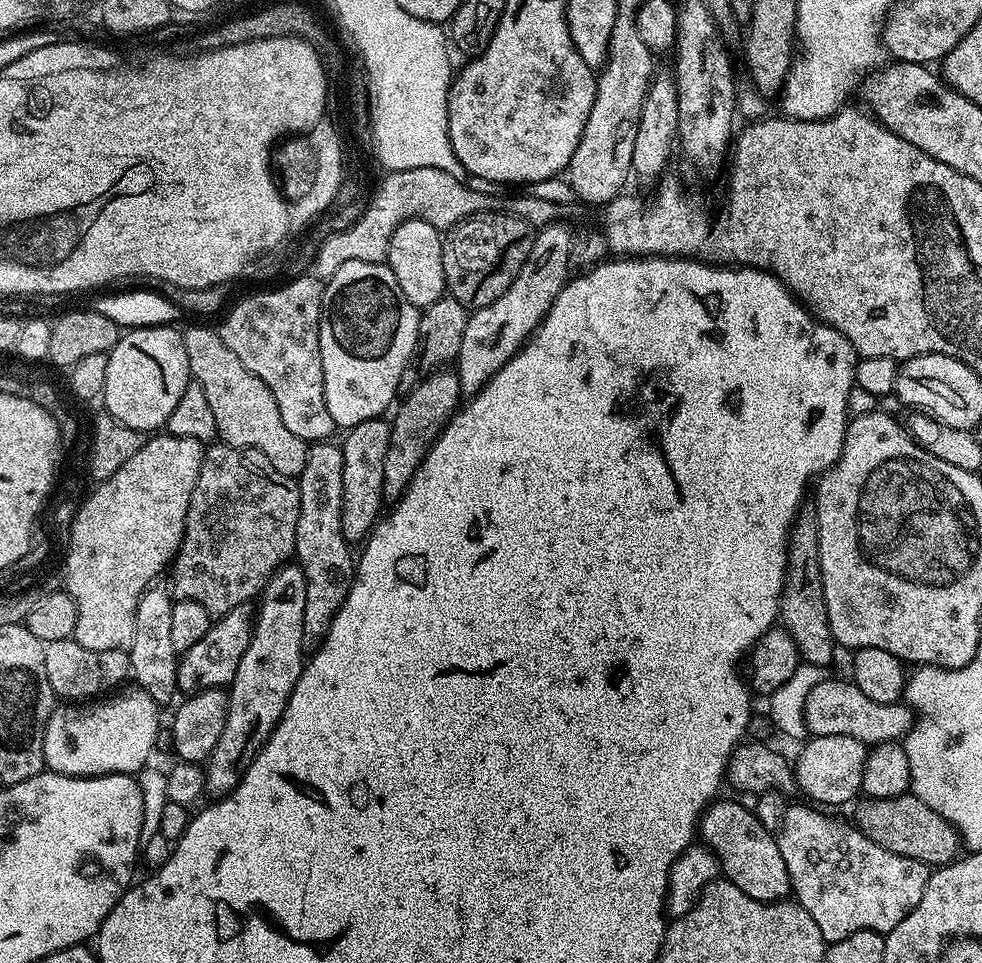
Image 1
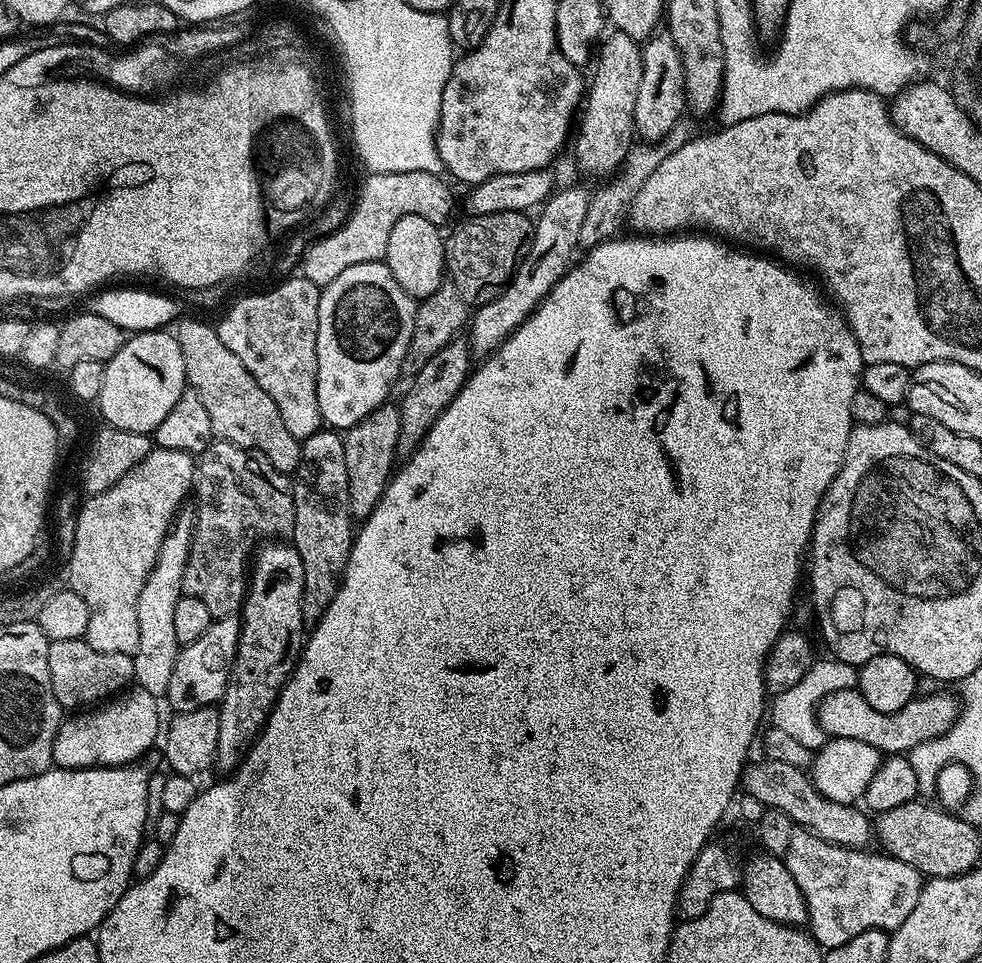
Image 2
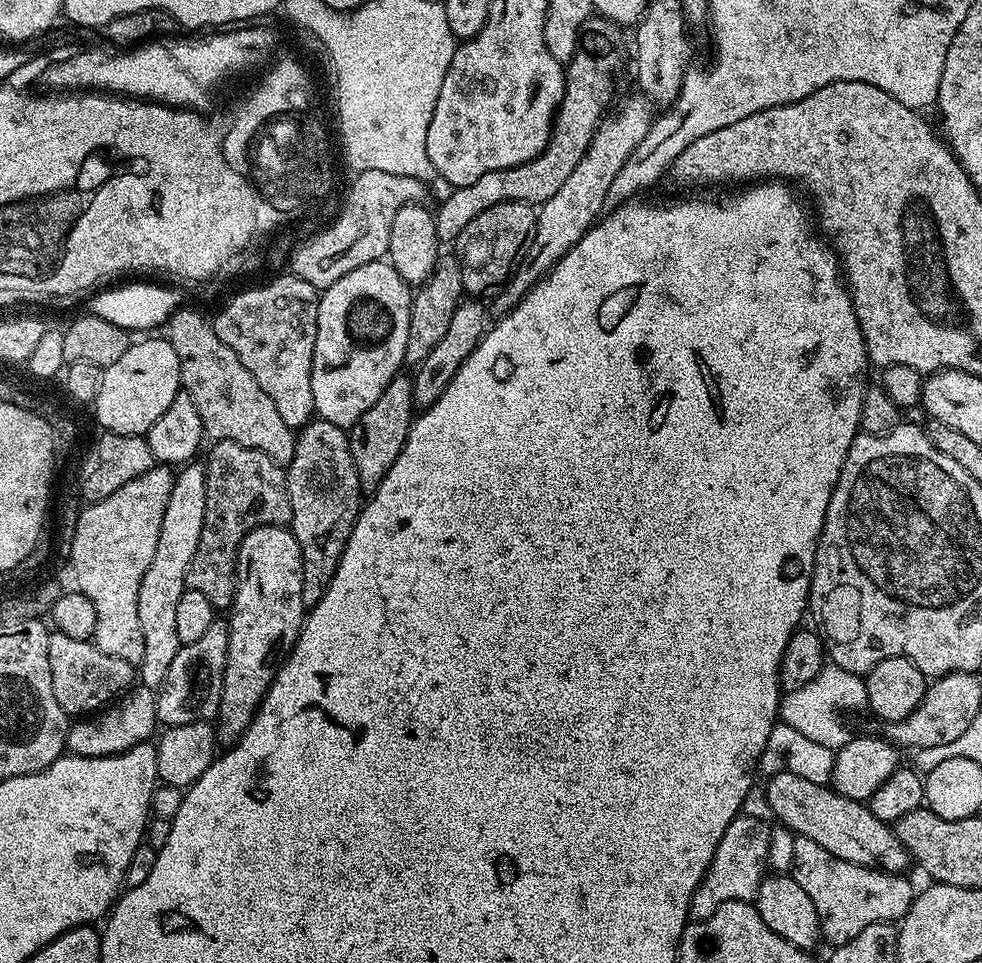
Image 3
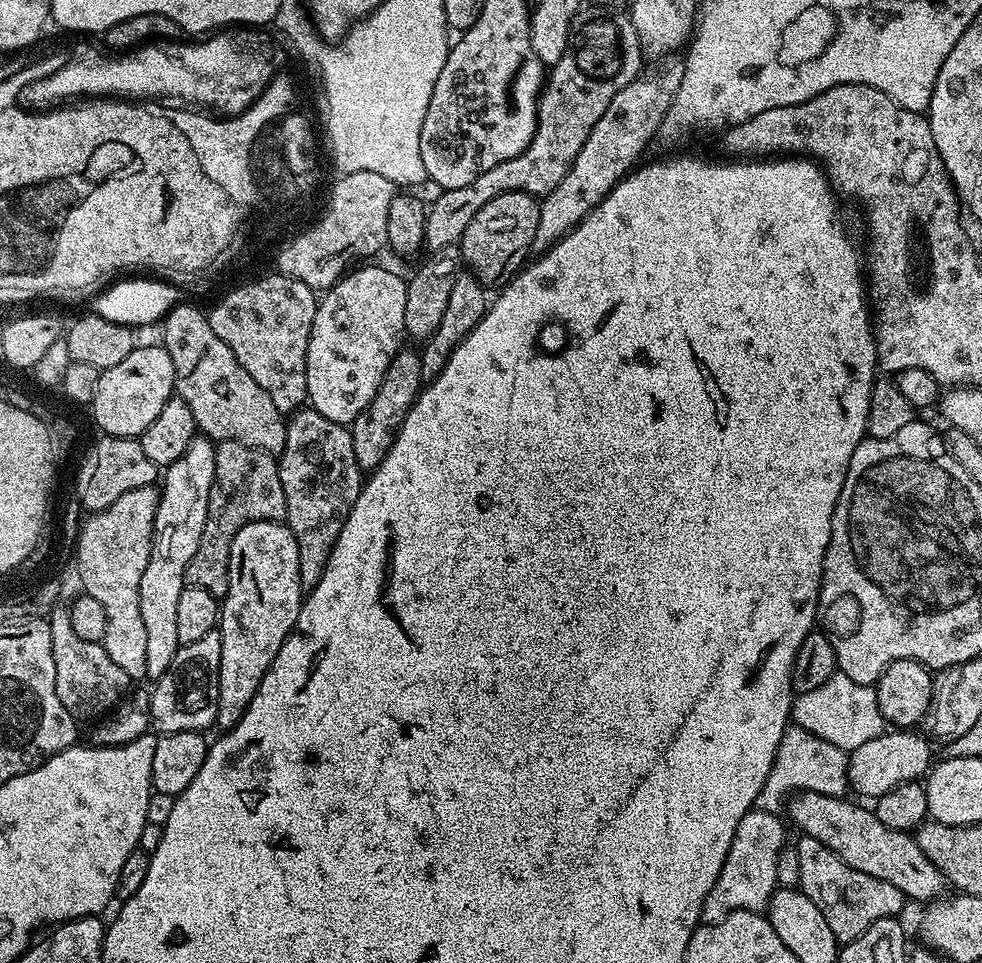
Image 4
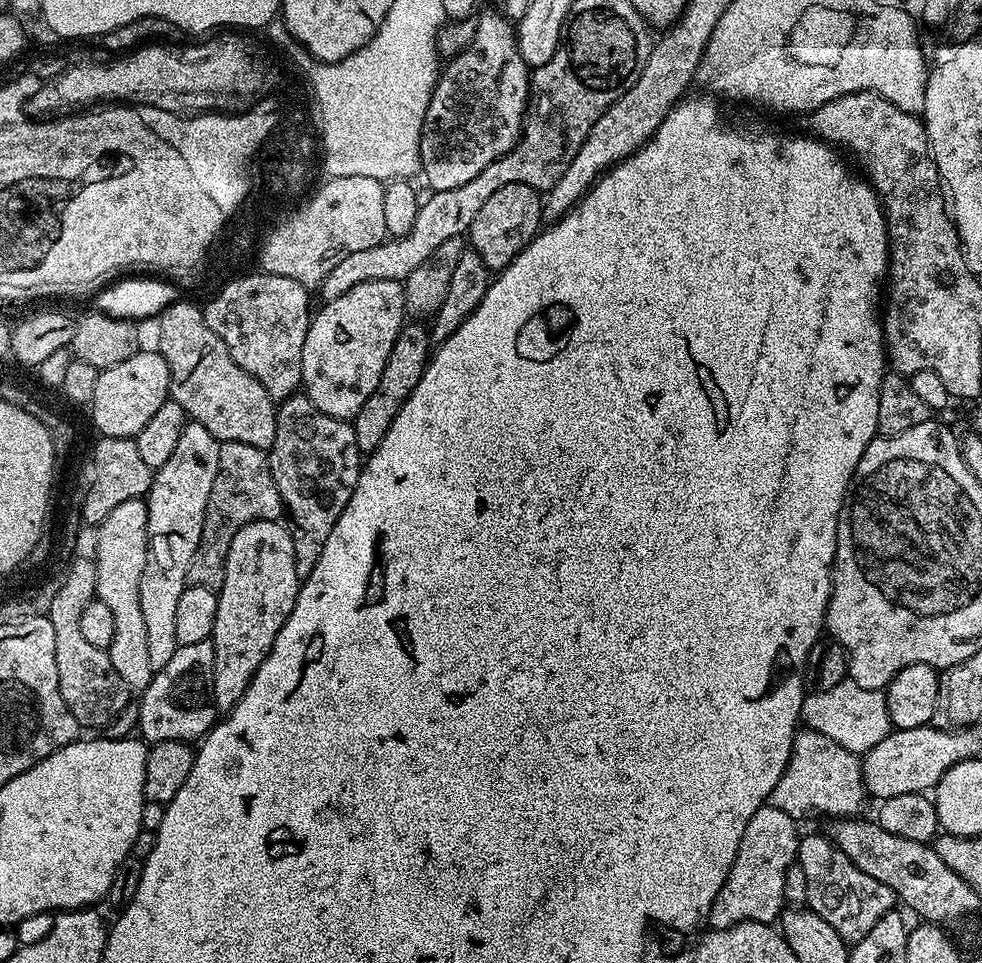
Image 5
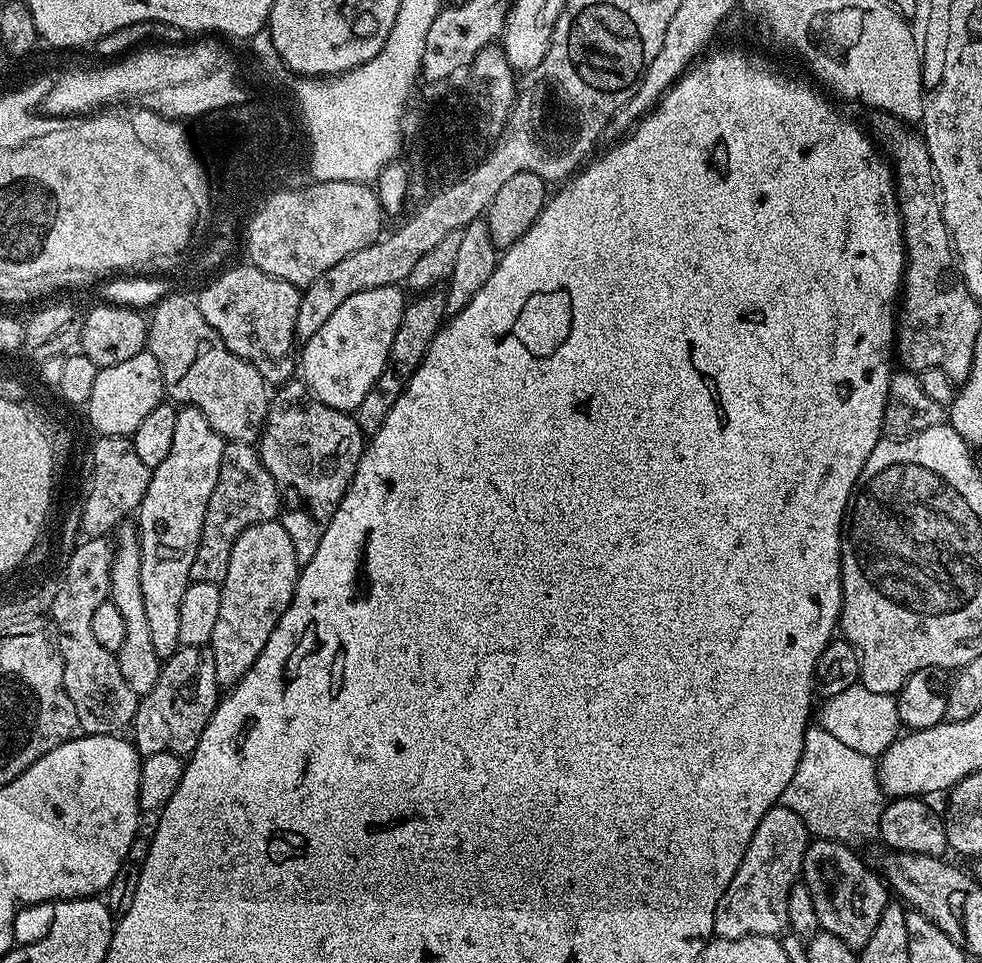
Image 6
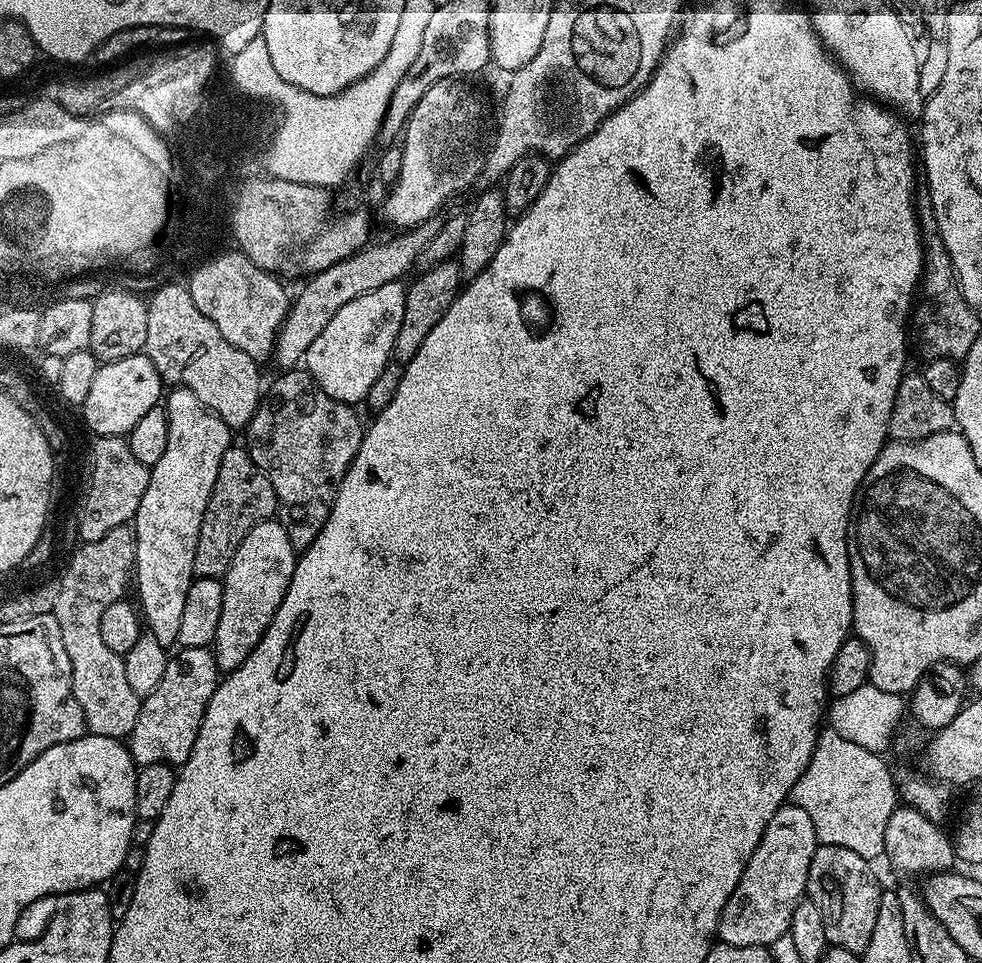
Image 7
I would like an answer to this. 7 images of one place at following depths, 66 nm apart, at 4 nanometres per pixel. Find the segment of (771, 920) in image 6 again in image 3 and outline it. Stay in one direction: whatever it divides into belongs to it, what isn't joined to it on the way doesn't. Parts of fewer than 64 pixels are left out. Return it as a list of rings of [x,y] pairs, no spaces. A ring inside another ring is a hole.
[[[743,814],[736,816],[734,822],[726,826],[726,834],[722,834],[722,842],[718,842],[718,850],[714,850],[714,858],[704,871],[702,882],[694,890],[694,898],[688,907],[688,915],[693,921],[710,918],[710,914],[714,914],[714,910],[726,902],[755,901],[756,891],[768,868],[771,833],[769,821]]]

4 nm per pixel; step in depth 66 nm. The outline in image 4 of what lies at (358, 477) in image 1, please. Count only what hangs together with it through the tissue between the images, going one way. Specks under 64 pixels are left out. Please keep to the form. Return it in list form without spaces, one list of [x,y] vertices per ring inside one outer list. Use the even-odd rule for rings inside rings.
[[[401,347],[400,351],[394,354],[390,366],[386,366],[386,374],[382,374],[382,386],[378,386],[378,394],[370,398],[370,406],[366,406],[366,410],[362,410],[362,414],[358,414],[358,418],[354,418],[350,425],[354,458],[358,458],[361,470],[374,469],[380,465],[382,458],[386,458],[406,414],[414,406],[424,383],[419,351],[415,347]]]

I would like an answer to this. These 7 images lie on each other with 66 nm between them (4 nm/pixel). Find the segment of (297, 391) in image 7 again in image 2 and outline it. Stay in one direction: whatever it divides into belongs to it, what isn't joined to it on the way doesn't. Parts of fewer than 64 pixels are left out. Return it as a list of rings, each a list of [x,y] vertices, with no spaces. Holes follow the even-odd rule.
[[[321,430],[303,440],[300,446],[300,461],[290,483],[294,498],[294,530],[290,543],[298,550],[298,558],[302,558],[302,574],[304,575],[302,618],[305,625],[312,626],[322,618],[334,594],[340,589],[340,582],[344,578],[354,539],[354,521],[350,514],[350,482],[346,474],[343,435],[336,430]]]

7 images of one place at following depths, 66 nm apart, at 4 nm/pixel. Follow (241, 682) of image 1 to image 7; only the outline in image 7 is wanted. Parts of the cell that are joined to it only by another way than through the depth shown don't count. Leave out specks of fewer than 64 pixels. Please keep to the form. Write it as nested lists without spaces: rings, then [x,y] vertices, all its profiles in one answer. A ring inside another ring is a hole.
[[[279,519],[264,520],[246,538],[242,546],[234,553],[234,562],[230,562],[228,573],[223,576],[222,618],[218,618],[218,634],[214,645],[216,666],[221,673],[233,672],[258,646],[262,634],[270,626],[282,598],[292,581],[298,559],[297,549],[292,547],[286,530]]]

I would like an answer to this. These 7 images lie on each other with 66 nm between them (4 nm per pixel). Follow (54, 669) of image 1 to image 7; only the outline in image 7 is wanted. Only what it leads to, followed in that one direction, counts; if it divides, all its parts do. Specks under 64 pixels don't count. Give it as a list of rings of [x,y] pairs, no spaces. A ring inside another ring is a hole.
[[[129,525],[114,526],[114,530],[109,530],[102,538],[98,538],[98,542],[83,542],[77,547],[69,564],[66,566],[64,577],[61,580],[61,586],[58,590],[56,601],[51,610],[51,615],[55,616],[58,622],[58,630],[62,630],[62,646],[66,646],[66,658],[70,658],[70,674],[72,675],[72,689],[74,690],[74,698],[78,698],[78,706],[82,706],[82,714],[84,715],[84,727],[93,736],[105,736],[106,738],[114,738],[123,741],[134,730],[134,722],[138,722],[138,714],[140,713],[141,697],[134,694],[134,690],[130,690],[130,681],[126,678],[126,666],[124,658],[118,654],[114,654],[114,650],[106,647],[106,642],[102,642],[102,613],[105,612],[106,606],[114,606],[114,602],[125,599],[126,593],[130,588],[130,573],[136,567],[136,534]]]

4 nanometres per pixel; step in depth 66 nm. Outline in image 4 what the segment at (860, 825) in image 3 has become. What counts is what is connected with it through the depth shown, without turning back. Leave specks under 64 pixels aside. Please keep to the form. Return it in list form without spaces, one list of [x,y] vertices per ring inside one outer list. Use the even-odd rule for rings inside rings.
[[[796,792],[787,801],[787,819],[792,819],[801,828],[799,831],[803,835],[818,838],[818,842],[838,854],[846,866],[854,866],[854,870],[862,870],[862,874],[870,874],[870,878],[882,878],[882,882],[890,882],[890,886],[898,886],[898,890],[902,890],[909,901],[931,902],[943,897],[946,892],[944,875],[938,866],[934,866],[934,862],[930,862],[930,858],[926,858],[926,854],[922,854],[922,850],[918,850],[915,835],[899,832],[878,822],[871,807],[863,808],[855,804],[860,803],[855,799],[848,799],[813,792]]]

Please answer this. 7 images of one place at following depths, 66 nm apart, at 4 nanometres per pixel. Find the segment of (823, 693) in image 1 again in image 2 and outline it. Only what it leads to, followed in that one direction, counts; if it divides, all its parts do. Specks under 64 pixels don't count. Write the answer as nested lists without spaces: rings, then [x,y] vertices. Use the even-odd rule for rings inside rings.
[[[856,688],[834,690],[834,694],[826,694],[816,708],[816,717],[822,730],[830,738],[854,738],[858,742],[867,742],[874,746],[881,754],[907,754],[914,746],[922,742],[930,742],[960,717],[961,703],[955,695],[948,692],[932,692],[929,696],[917,695],[915,700],[906,702],[902,710],[883,712],[874,710],[866,698]]]

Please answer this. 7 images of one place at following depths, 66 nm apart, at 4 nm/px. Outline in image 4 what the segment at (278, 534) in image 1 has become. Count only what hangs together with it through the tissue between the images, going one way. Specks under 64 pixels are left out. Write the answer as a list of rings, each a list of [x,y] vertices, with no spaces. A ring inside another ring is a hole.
[[[222,440],[216,444],[214,454],[214,482],[210,486],[210,502],[206,510],[206,526],[202,526],[202,539],[198,541],[198,550],[194,550],[194,558],[190,558],[190,566],[186,566],[184,575],[187,587],[206,590],[206,594],[222,598],[228,589],[228,563],[230,562],[230,542],[234,542],[234,534],[242,530],[250,522],[263,520],[287,521],[286,494],[282,490],[282,478],[277,457],[270,452],[254,450],[250,446],[242,446],[242,442]]]

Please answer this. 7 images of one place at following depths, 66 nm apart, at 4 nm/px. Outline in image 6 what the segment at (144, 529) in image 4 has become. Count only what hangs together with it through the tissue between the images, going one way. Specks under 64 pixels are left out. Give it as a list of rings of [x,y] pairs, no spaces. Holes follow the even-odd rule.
[[[131,523],[120,524],[114,536],[112,569],[110,570],[110,602],[118,606],[126,622],[126,638],[116,652],[118,670],[122,670],[122,678],[126,678],[126,686],[134,690],[139,698],[154,690],[154,682],[158,682],[158,674],[162,667],[162,657],[154,650],[154,642],[150,635],[150,625],[146,618],[146,606],[142,602],[142,570],[140,569],[140,537]]]

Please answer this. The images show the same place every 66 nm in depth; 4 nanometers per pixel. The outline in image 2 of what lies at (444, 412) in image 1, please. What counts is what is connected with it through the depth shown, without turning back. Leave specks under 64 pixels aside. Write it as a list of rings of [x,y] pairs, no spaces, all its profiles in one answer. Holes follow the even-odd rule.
[[[457,338],[450,341],[434,358],[418,370],[413,380],[407,381],[404,397],[398,400],[400,409],[400,429],[398,430],[398,446],[396,455],[407,458],[416,451],[417,446],[424,440],[424,436],[434,426],[434,422],[454,402],[454,398],[464,389],[464,382],[468,379],[474,367],[474,357],[470,351],[467,339]]]

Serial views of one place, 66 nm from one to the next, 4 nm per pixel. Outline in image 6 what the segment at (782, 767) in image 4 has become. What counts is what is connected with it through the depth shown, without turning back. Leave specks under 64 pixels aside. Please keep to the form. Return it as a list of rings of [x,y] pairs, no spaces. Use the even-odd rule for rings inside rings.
[[[809,726],[802,746],[802,758],[798,758],[798,766],[794,770],[794,778],[790,778],[790,786],[786,786],[782,797],[783,807],[794,810],[798,818],[808,827],[813,837],[822,840],[836,840],[840,844],[857,846],[863,840],[876,840],[880,831],[880,819],[886,803],[886,793],[880,786],[876,776],[877,761],[866,754],[858,754],[851,746],[846,746],[838,738],[818,726]]]

